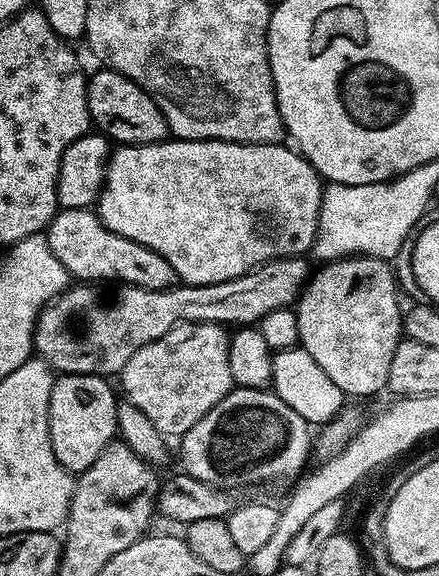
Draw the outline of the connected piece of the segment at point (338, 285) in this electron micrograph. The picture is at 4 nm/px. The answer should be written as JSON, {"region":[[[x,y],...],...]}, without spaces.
{"region":[[[353,256],[324,262],[321,270],[311,275],[308,285],[294,303],[298,316],[299,345],[313,357],[322,371],[346,396],[368,398],[387,387],[390,359],[402,341],[401,295],[393,267],[382,258]]]}

